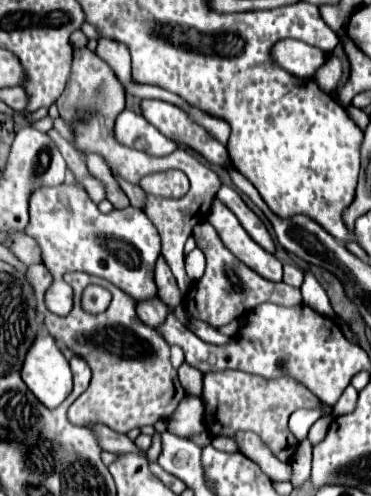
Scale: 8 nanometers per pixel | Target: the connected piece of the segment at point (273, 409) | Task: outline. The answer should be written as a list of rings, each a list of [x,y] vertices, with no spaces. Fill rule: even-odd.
[[[212,371],[204,373],[204,389],[200,395],[204,403],[206,413],[206,427],[212,437],[234,437],[238,431],[254,431],[260,435],[260,439],[268,445],[268,449],[280,459],[280,461],[292,461],[292,455],[298,447],[298,439],[288,429],[288,417],[302,407],[320,407],[322,401],[308,391],[302,383],[296,383],[296,379],[264,379],[260,375],[242,373],[242,371]]]

